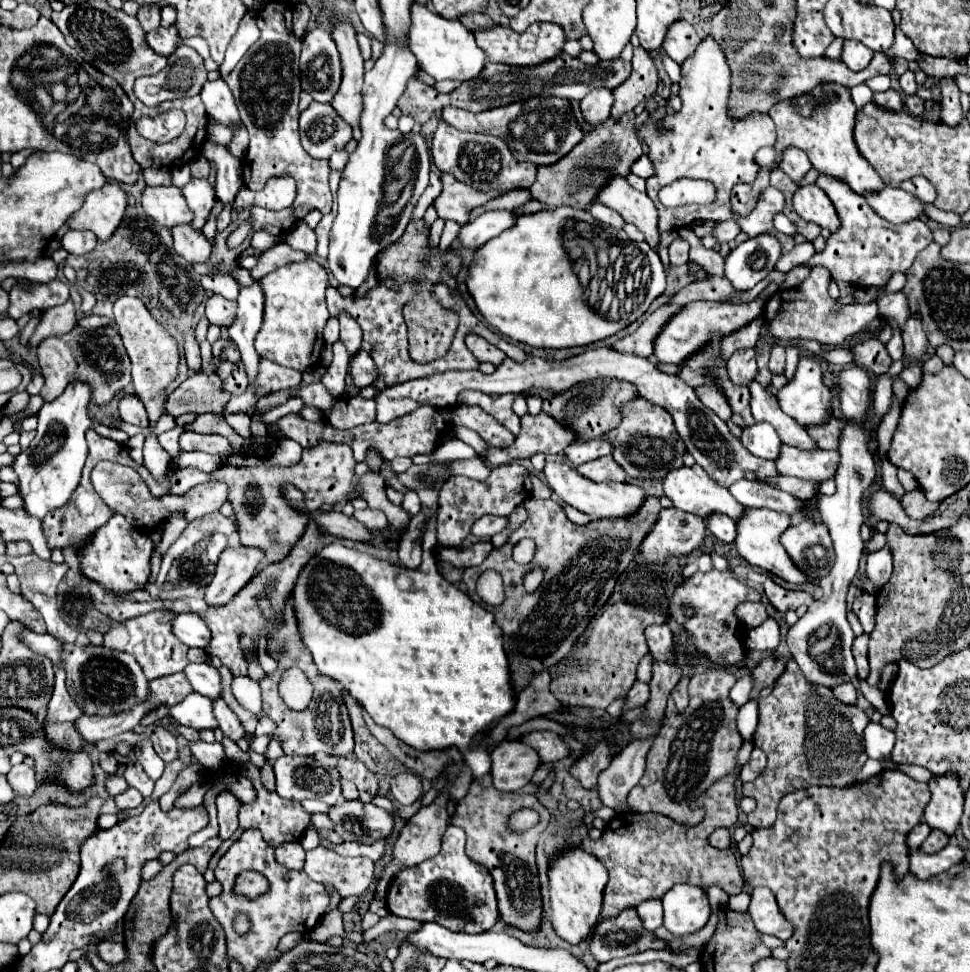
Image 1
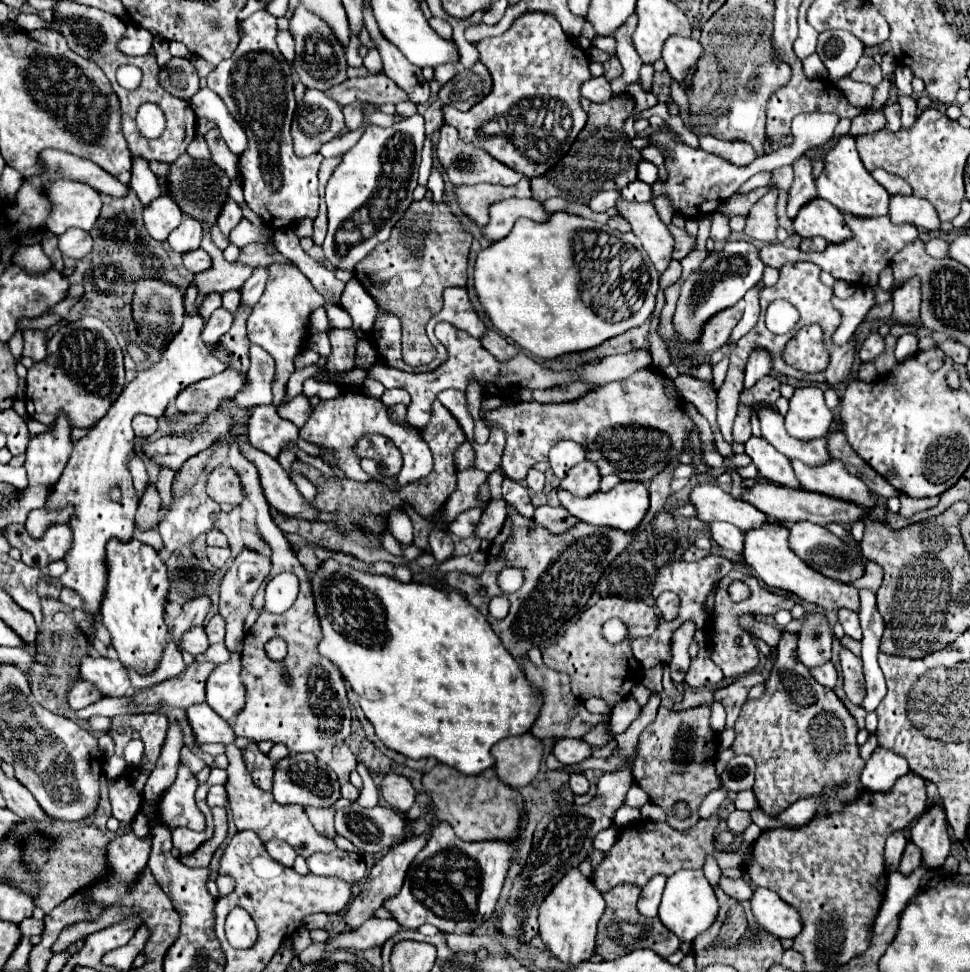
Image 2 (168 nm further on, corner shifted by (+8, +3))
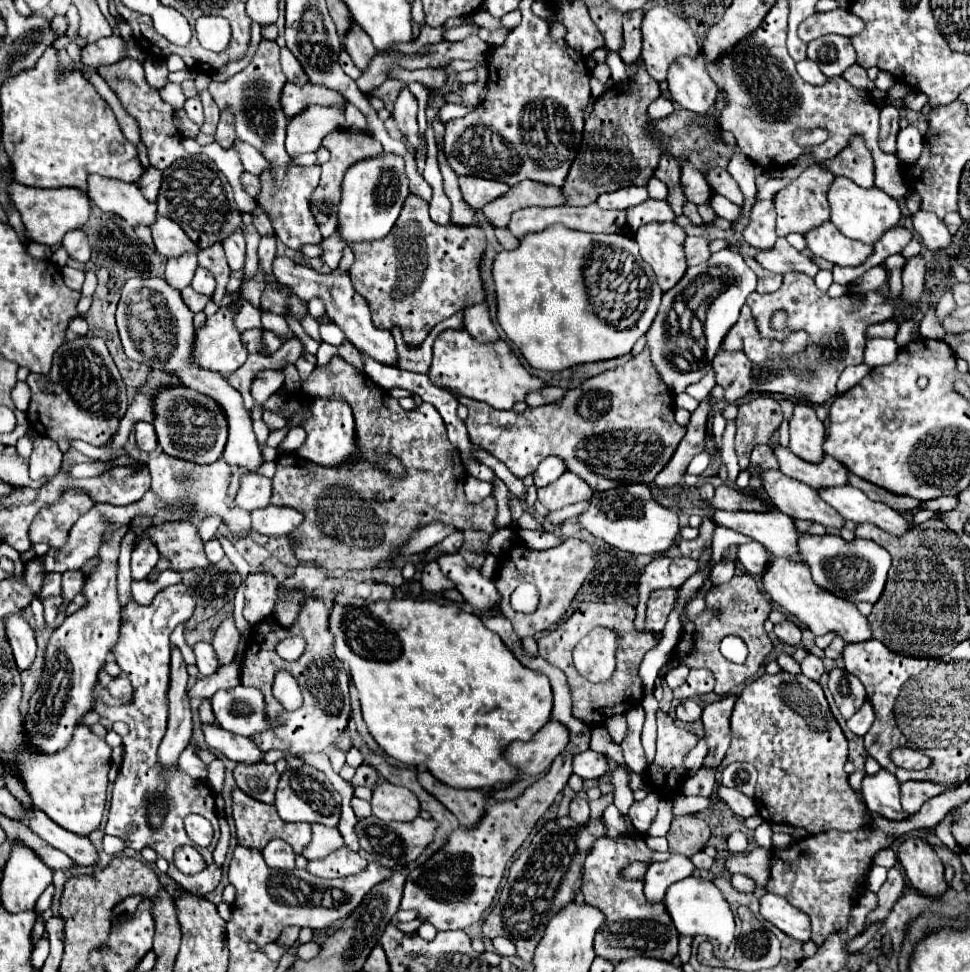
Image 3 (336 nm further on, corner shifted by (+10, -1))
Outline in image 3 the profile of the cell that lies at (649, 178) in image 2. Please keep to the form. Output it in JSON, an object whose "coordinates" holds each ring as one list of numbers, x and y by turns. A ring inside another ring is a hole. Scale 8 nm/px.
{"coordinates":[[652,176,652,178,648,180,648,184,646,184,646,190,648,190,650,198,658,198,658,200,664,200,664,198,666,198,666,194,668,194,668,188,666,188,666,184,664,184,662,180,658,180,656,176]]}

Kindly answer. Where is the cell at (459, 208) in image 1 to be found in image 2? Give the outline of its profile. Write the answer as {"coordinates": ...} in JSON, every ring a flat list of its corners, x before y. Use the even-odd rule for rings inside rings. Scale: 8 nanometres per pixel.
{"coordinates":[[522,178,514,186,492,186,492,184,476,184,476,186,458,186,456,188,460,208,466,212,478,226,488,224,488,208,494,202,504,198,532,198,530,178]]}

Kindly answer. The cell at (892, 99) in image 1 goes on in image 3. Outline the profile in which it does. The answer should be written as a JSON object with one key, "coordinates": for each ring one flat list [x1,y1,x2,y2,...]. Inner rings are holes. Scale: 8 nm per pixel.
{"coordinates":[[854,134,844,150,838,152,832,160,820,164,822,168,830,170,834,176,848,176,862,188,874,186,874,168,872,168,872,154,866,148,862,136]]}

